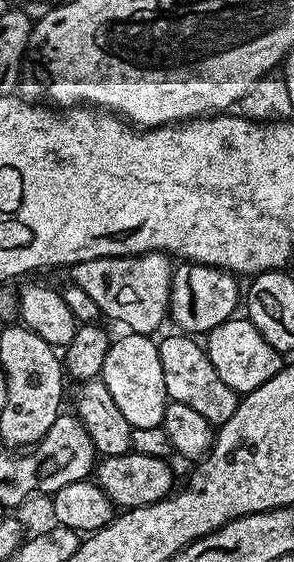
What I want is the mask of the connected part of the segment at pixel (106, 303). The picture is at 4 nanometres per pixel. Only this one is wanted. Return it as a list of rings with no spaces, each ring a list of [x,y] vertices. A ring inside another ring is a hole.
[[[149,251],[146,255],[120,255],[106,259],[92,259],[74,263],[72,282],[83,289],[98,306],[106,319],[122,323],[134,335],[152,336],[171,315],[173,297],[174,260],[163,251]]]

